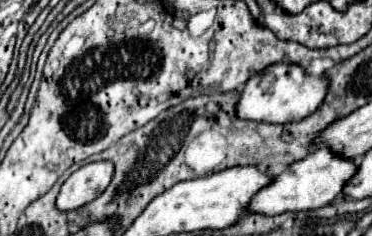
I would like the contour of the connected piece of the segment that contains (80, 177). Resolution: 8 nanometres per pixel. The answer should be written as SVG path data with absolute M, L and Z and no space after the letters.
M97 161L83 165L75 173L71 173L69 179L63 183L55 201L57 209L73 211L77 207L83 207L85 203L93 201L97 195L105 191L105 187L111 183L111 177L113 177L111 161Z

